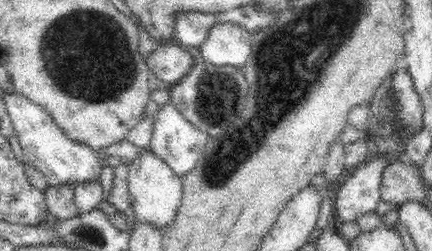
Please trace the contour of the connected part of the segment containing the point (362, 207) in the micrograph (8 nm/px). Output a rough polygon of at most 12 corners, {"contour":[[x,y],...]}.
{"contour":[[374,157],[355,167],[335,192],[337,226],[357,222],[380,202]]}

